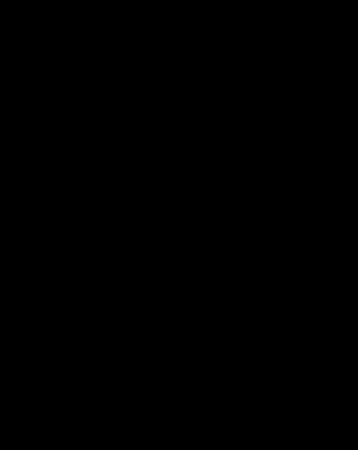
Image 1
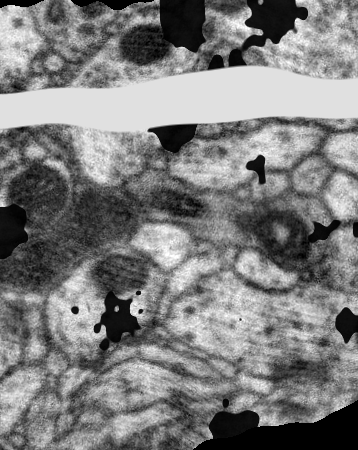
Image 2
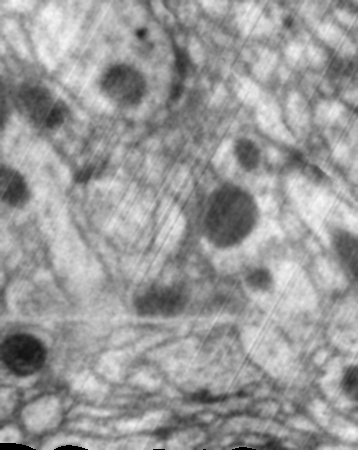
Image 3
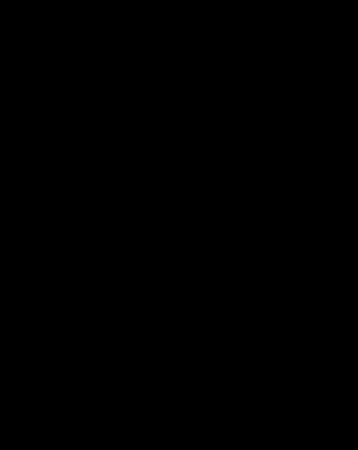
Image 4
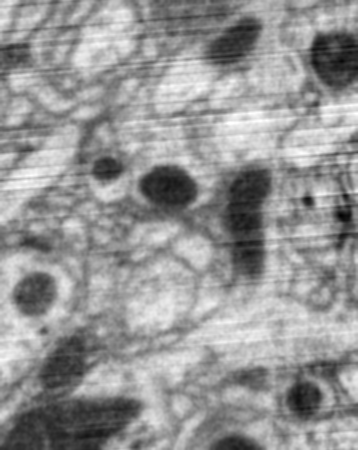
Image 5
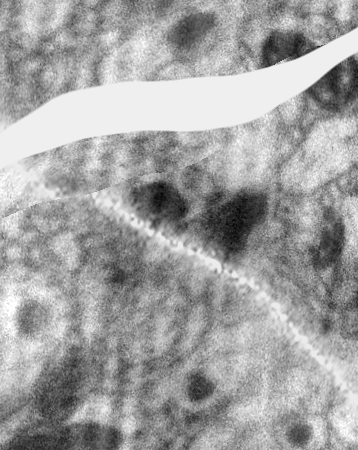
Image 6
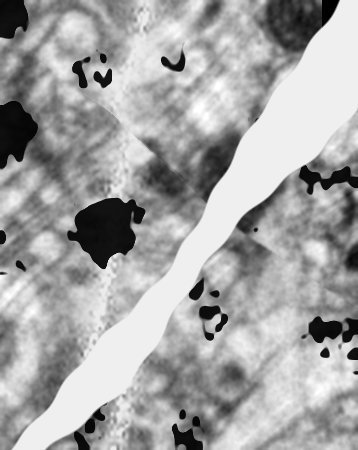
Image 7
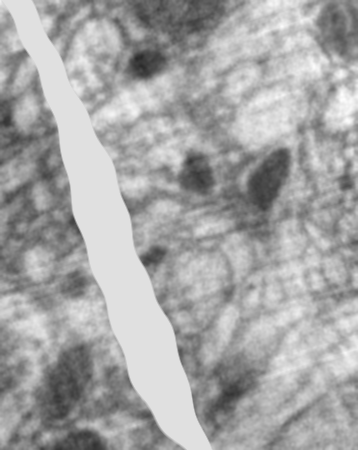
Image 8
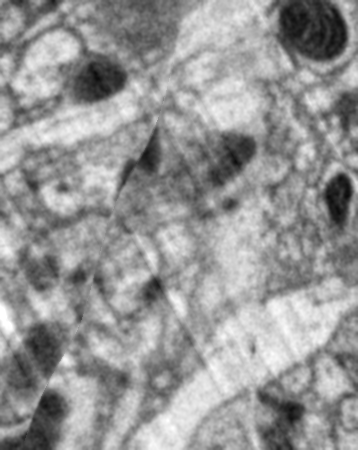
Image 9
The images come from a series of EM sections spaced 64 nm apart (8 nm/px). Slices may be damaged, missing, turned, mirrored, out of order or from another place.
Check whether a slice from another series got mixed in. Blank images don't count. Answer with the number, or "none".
2

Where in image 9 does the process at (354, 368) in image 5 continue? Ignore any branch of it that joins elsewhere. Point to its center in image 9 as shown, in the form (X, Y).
(331, 381)

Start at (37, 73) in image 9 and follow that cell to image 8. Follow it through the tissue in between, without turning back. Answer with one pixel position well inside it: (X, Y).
(90, 59)

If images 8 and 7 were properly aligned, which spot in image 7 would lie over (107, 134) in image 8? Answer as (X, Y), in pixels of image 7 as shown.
(79, 147)

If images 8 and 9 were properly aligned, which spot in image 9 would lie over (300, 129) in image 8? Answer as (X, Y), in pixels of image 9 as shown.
(266, 120)

